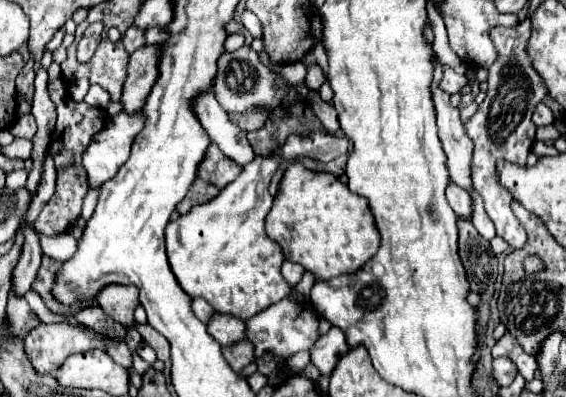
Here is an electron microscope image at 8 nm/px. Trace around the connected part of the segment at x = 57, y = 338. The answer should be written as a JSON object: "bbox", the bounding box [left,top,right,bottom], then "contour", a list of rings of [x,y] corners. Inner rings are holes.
{"bbox":[24,321,106,375],"contour":[[[64,321],[52,325],[42,323],[34,329],[34,333],[30,333],[30,337],[26,337],[24,349],[38,373],[54,375],[68,355],[90,349],[106,349],[106,343],[104,335],[94,329]]]}

